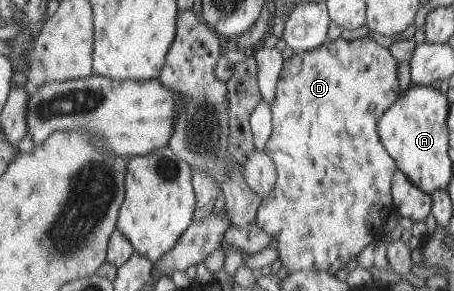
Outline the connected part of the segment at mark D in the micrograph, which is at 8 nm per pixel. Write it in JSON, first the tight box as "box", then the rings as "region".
{"box":[254,37,399,275],"region":[[[361,37],[351,41],[341,38],[332,41],[327,40],[315,49],[295,51],[290,58],[283,61],[281,71],[277,75],[274,97],[270,102],[271,132],[262,150],[273,161],[276,179],[270,195],[260,200],[254,222],[263,232],[275,239],[276,244],[273,247],[275,246],[274,248],[278,252],[278,259],[281,261],[284,273],[314,269],[333,275],[349,260],[354,260],[361,249],[365,249],[367,245],[374,244],[378,240],[384,216],[393,209],[390,182],[397,168],[395,161],[379,142],[376,133],[376,122],[381,113],[399,95],[399,85],[397,84],[398,63],[391,57],[388,48],[380,46],[373,40]]]}

